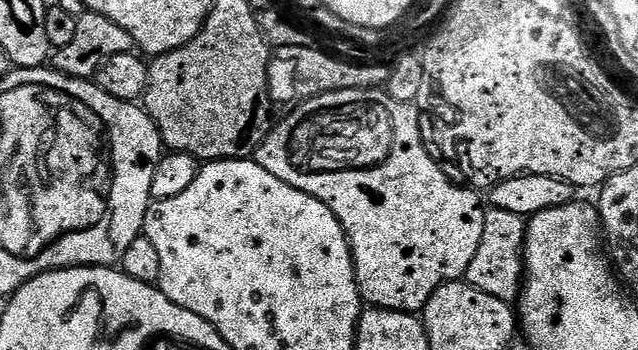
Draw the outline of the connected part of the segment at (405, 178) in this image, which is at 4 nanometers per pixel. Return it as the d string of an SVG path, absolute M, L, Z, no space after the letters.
M372 88L369 90L338 90L311 98L290 111L291 114L283 123L276 125L268 134L266 140L259 145L257 160L265 172L273 172L277 180L285 180L293 188L321 200L337 216L347 240L351 243L351 256L355 260L355 275L359 281L359 291L363 294L364 303L381 310L402 310L404 312L419 312L427 305L427 301L437 292L437 288L445 282L460 281L466 275L469 264L477 256L481 244L481 236L485 232L485 202L474 189L464 188L449 180L449 176L432 154L427 143L423 141L421 114L412 103L395 100L386 89Z

